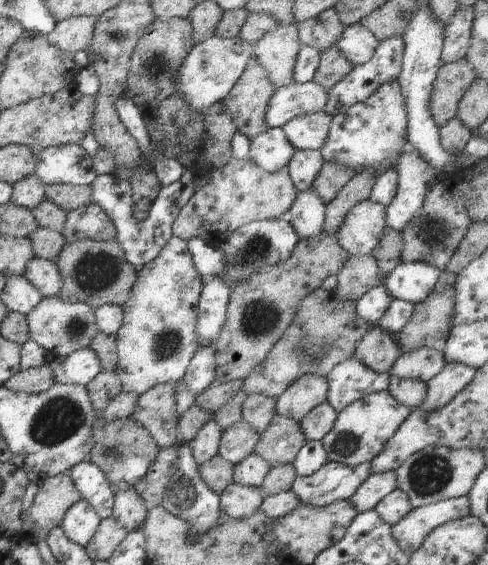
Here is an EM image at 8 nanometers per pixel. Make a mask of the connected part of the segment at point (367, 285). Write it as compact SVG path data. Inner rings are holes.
M372 254L349 255L348 260L335 278L335 295L350 302L356 302L367 291L381 286L383 282L378 270L378 263Z

